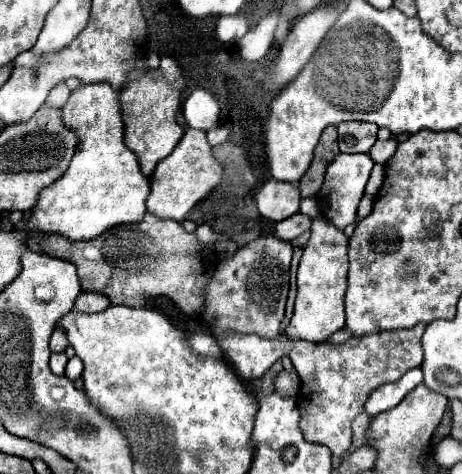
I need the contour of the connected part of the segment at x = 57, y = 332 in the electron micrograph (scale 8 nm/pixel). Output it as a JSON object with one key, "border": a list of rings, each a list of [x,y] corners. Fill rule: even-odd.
{"border":[[[54,329],[54,333],[52,333],[52,337],[50,337],[50,349],[52,349],[52,353],[62,353],[64,349],[66,349],[66,345],[68,345],[68,339],[64,337],[64,329]]]}

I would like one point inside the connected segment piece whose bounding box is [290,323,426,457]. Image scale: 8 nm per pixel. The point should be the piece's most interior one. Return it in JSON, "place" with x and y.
{"place":[336,379]}

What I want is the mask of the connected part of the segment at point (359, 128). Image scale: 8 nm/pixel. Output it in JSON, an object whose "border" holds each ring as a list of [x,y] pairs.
{"border":[[[340,123],[338,143],[342,153],[368,153],[376,141],[378,125],[374,123]]]}

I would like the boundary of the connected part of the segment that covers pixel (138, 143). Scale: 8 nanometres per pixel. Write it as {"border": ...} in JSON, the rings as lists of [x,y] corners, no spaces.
{"border":[[[148,69],[140,79],[128,83],[122,89],[120,101],[122,101],[122,115],[126,125],[124,141],[138,155],[142,173],[146,177],[154,173],[154,167],[172,153],[172,149],[178,145],[180,137],[184,135],[184,127],[178,125],[176,121],[176,115],[180,113],[184,85],[186,85],[184,77],[180,77],[176,83],[168,83],[162,73]]]}

